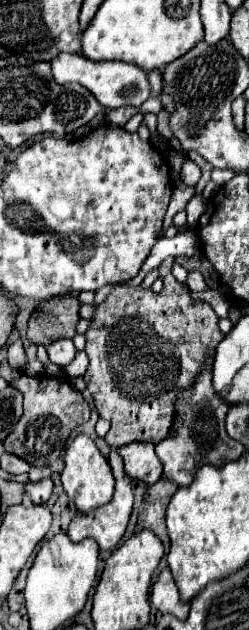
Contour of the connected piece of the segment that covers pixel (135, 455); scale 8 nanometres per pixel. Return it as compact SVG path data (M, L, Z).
M131 442L125 448L119 448L117 452L125 460L125 474L129 478L141 480L141 482L145 482L149 486L161 480L163 466L157 460L153 444Z

